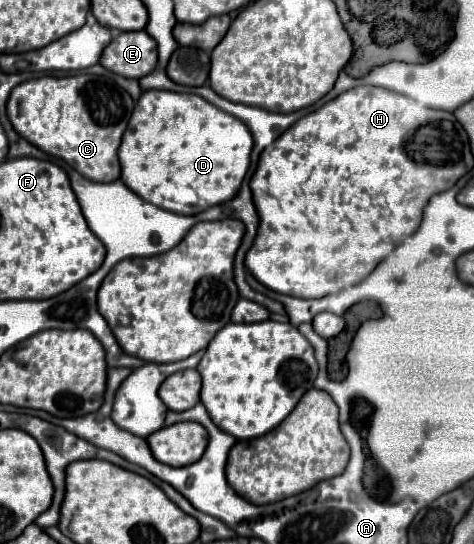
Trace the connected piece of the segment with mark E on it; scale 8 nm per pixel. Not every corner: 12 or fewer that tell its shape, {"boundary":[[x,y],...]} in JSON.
{"boundary":[[145,30],[121,32],[101,66],[139,80],[157,66],[157,44]]}

